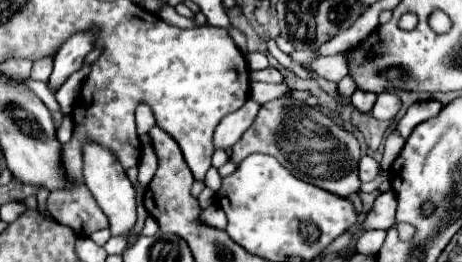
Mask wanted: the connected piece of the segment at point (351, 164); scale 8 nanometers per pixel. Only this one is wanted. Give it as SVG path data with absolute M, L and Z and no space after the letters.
M289 95L269 101L261 107L253 125L233 145L231 159L239 163L251 153L269 153L277 157L277 161L281 161L281 165L285 165L293 175L307 181L307 177L303 177L303 173L307 173L311 175L309 181L313 185L327 189L339 197L355 193L361 185L357 177L357 163L361 157L357 139L345 129L337 127L317 109L307 107L303 101L291 99Z

